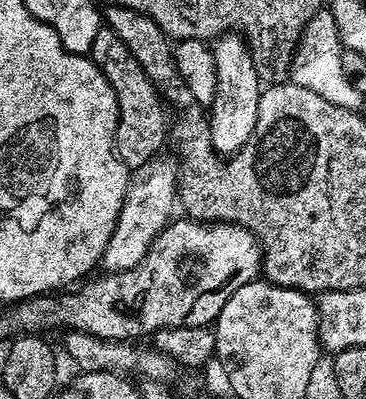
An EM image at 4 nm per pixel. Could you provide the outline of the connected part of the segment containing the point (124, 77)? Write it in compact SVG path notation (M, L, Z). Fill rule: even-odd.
M103 25L99 33L95 33L95 41L91 52L93 64L101 70L103 77L111 85L117 102L117 134L115 150L122 163L129 169L140 169L146 163L152 163L157 151L167 143L167 132L171 127L170 116L165 116L163 96L157 86L150 81L143 65L131 57L131 49L115 37L115 33ZM157 151L157 152L156 152Z

